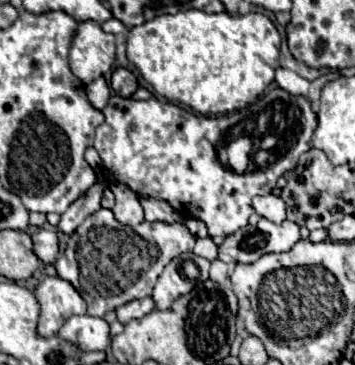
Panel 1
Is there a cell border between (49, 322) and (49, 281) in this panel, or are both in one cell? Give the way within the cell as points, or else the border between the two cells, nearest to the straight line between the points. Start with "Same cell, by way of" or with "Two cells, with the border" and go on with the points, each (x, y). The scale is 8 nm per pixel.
Same cell, by way of (49, 303)

